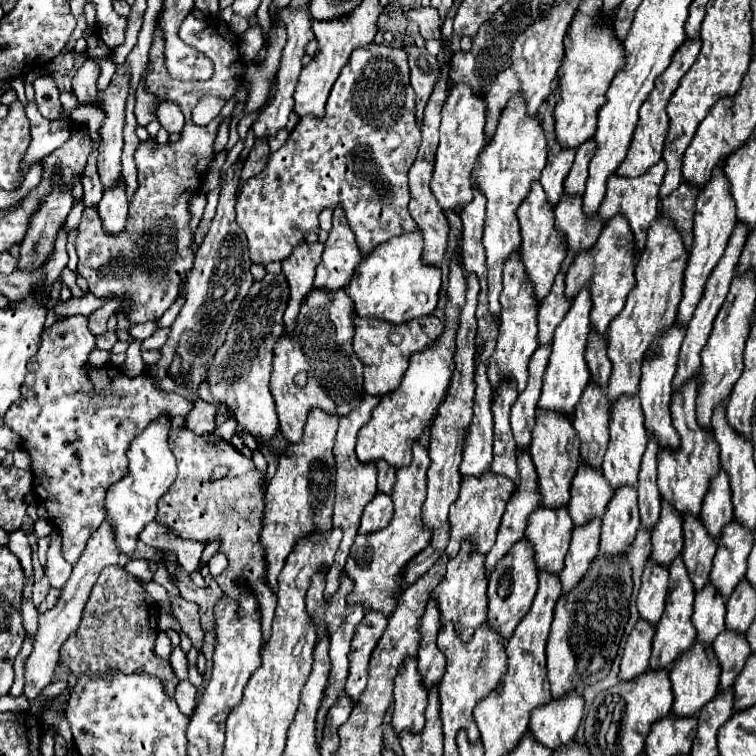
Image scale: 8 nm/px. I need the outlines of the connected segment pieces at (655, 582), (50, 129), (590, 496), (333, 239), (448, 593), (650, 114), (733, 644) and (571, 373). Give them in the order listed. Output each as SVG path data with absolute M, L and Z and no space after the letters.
M648 560L642 574L642 588L638 594L640 618L656 626L666 608L666 594L668 594L668 570Z
M28 102L28 106L26 106L26 116L30 120L32 142L26 150L26 154L22 156L22 166L20 166L22 174L26 174L30 170L30 166L34 162L38 162L42 156L60 148L60 144L64 144L64 140L68 140L68 136L70 136L68 122L46 120L44 116L40 116L40 112L36 110L36 104L32 104L32 102Z
M582 464L580 472L576 472L576 480L572 480L572 498L568 504L574 528L584 526L594 518L602 518L612 494L602 472Z
M340 208L334 210L334 224L328 240L324 242L322 262L316 268L314 288L318 290L344 290L354 276L354 270L362 262L362 254L356 248L354 234Z
M464 544L464 548L460 548L460 552L456 554L456 558L452 558L448 562L448 572L444 576L444 580L432 590L430 598L436 600L438 610L440 610L440 628L444 628L444 624L452 622L454 624L454 632L462 638L462 642L470 642L474 632L478 630L480 624L486 622L486 576L484 576L484 556L480 554L472 554L468 552L470 544Z
M694 40L692 44L682 44L680 52L676 52L676 56L672 58L672 64L668 66L668 72L664 72L664 76L660 76L660 80L656 80L656 88L652 90L652 96L648 96L648 100L640 108L640 124L636 126L636 136L632 138L632 148L628 150L628 156L624 158L624 164L620 164L620 168L616 170L616 176L624 176L624 178L642 176L648 168L652 168L662 158L662 150L664 150L664 142L666 142L666 134L668 134L668 126L670 126L670 118L666 114L666 104L668 104L672 92L676 92L682 76L694 64L698 50L700 50L698 40Z
M724 630L720 632L720 636L714 640L712 644L714 654L720 662L720 692L732 688L736 676L742 672L746 658L750 656L750 648L748 642L744 640L744 636L732 636L732 632Z
M582 290L568 314L564 316L564 320L558 324L556 332L554 332L554 342L552 342L552 354L550 354L550 362L544 374L544 388L542 388L542 396L538 400L538 410L550 410L550 412L558 412L562 416L572 416L574 414L574 406L578 404L584 388L590 382L590 372L584 360L584 344L588 340L588 332L590 332L590 294L588 290Z

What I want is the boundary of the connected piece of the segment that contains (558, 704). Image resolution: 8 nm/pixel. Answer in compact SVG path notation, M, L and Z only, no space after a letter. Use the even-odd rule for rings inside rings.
M574 692L560 700L552 700L544 708L536 708L530 718L530 732L534 740L550 750L572 744L582 720L582 708L584 700Z

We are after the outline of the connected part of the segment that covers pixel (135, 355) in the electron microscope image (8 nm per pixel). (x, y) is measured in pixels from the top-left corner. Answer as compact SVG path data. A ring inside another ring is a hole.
M134 340L130 344L130 348L126 350L126 362L124 366L120 368L124 374L128 376L138 376L138 374L144 374L146 372L146 364L140 362L140 346L142 346L142 340Z

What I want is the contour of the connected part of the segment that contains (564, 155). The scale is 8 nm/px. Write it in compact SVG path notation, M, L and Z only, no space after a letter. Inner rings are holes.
M560 150L558 154L550 154L548 156L548 164L542 172L542 178L540 178L540 184L546 192L546 198L548 202L556 208L556 204L560 202L560 196L562 196L562 184L564 184L564 178L568 174L568 168L572 166L572 156L574 156L576 150Z

